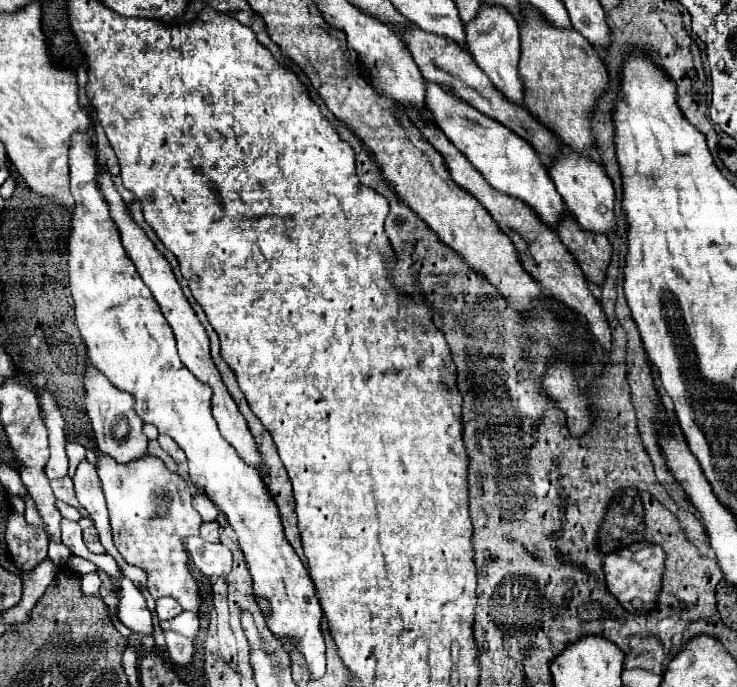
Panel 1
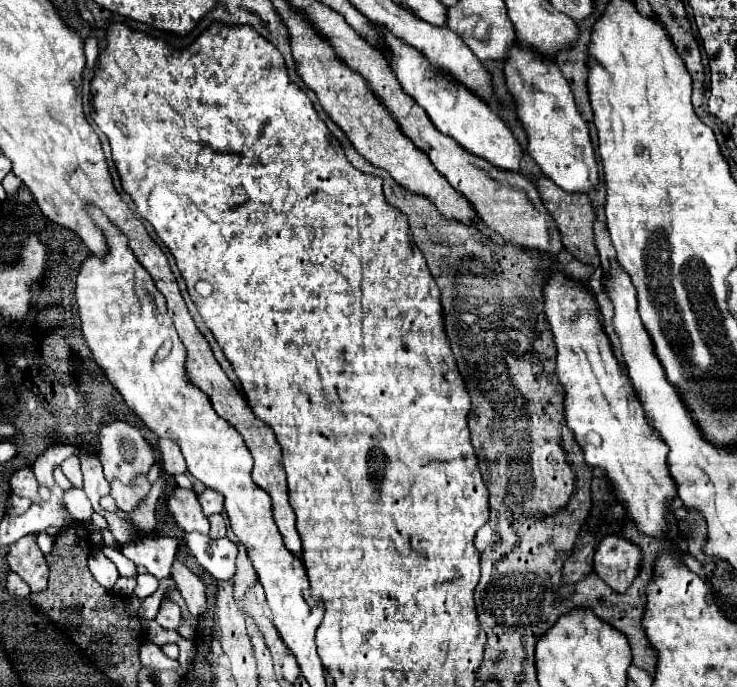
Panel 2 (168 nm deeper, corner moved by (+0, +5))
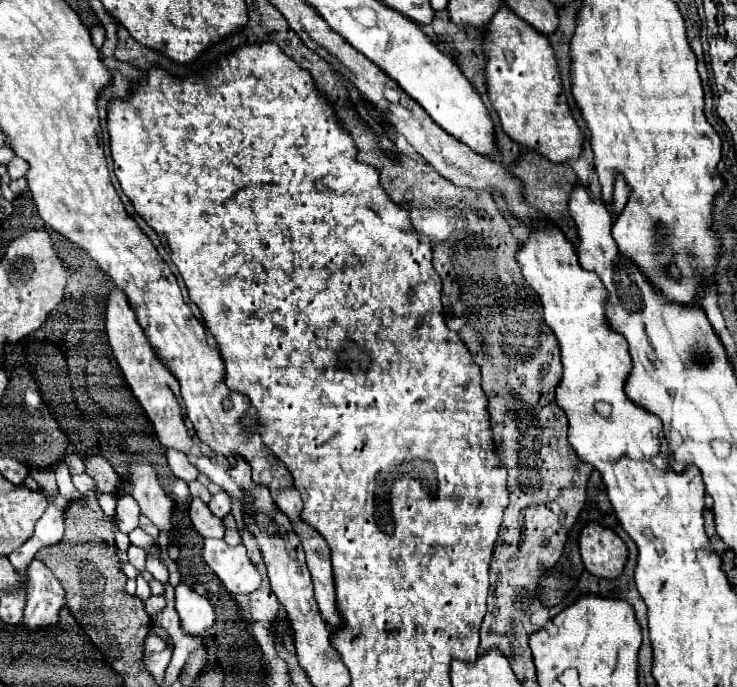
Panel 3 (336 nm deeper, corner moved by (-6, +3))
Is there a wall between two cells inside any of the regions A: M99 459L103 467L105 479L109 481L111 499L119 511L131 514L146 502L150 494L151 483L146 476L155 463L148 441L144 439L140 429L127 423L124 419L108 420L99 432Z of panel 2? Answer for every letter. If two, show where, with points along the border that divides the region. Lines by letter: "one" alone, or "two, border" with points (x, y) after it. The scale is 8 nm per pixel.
A: two, border (145, 476), (138, 475), (129, 483), (118, 479), (113, 479), (110, 482)

